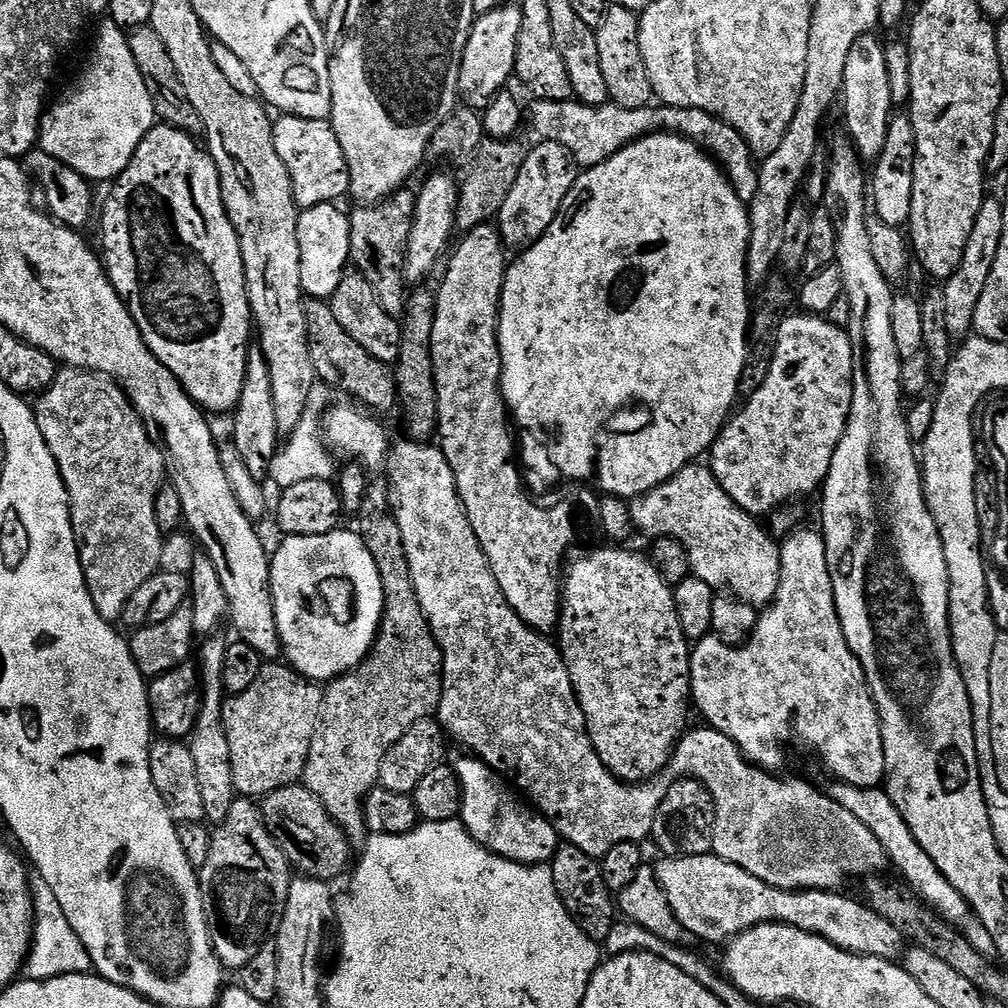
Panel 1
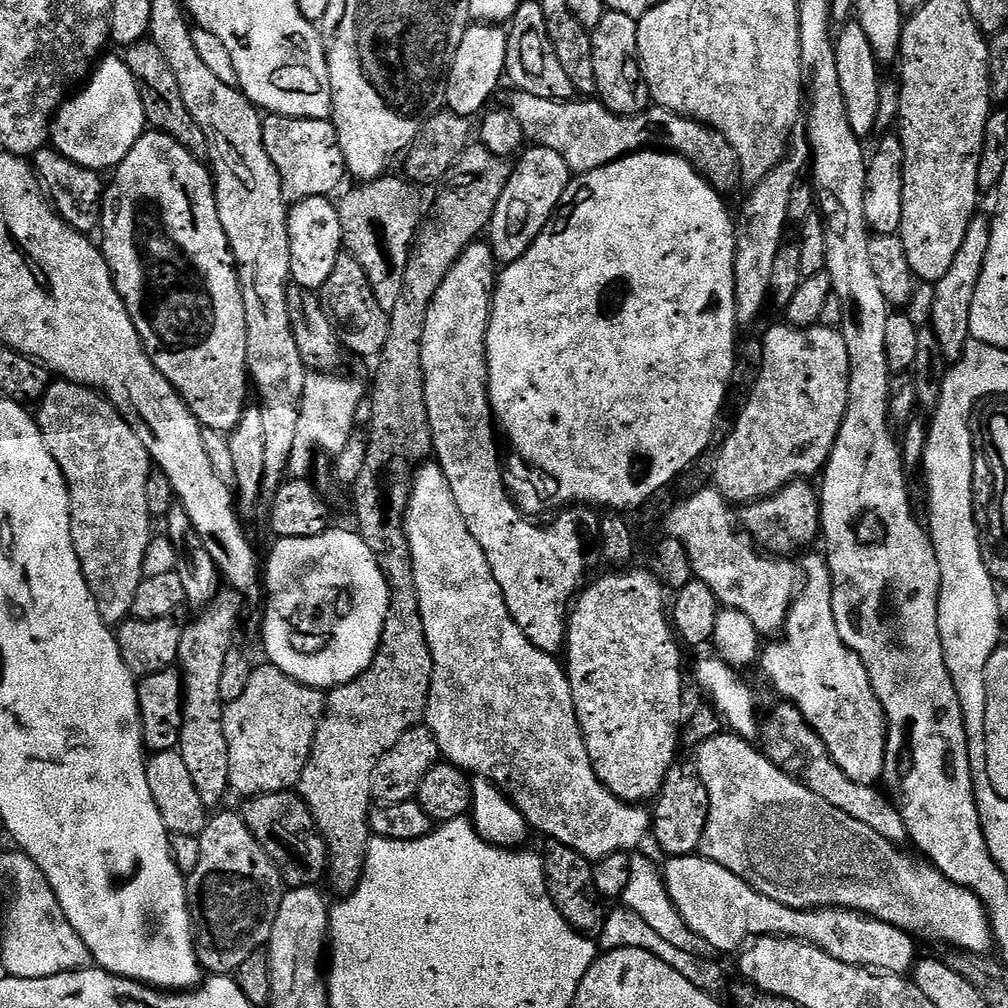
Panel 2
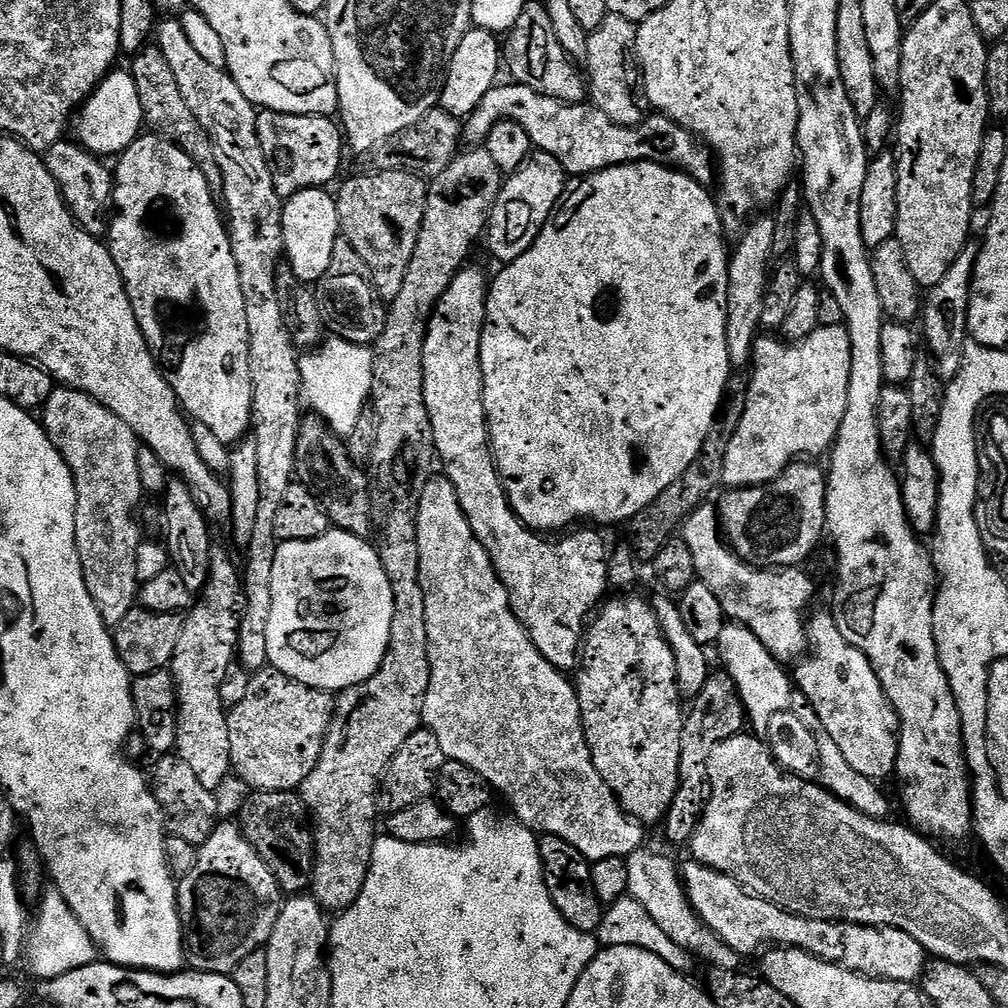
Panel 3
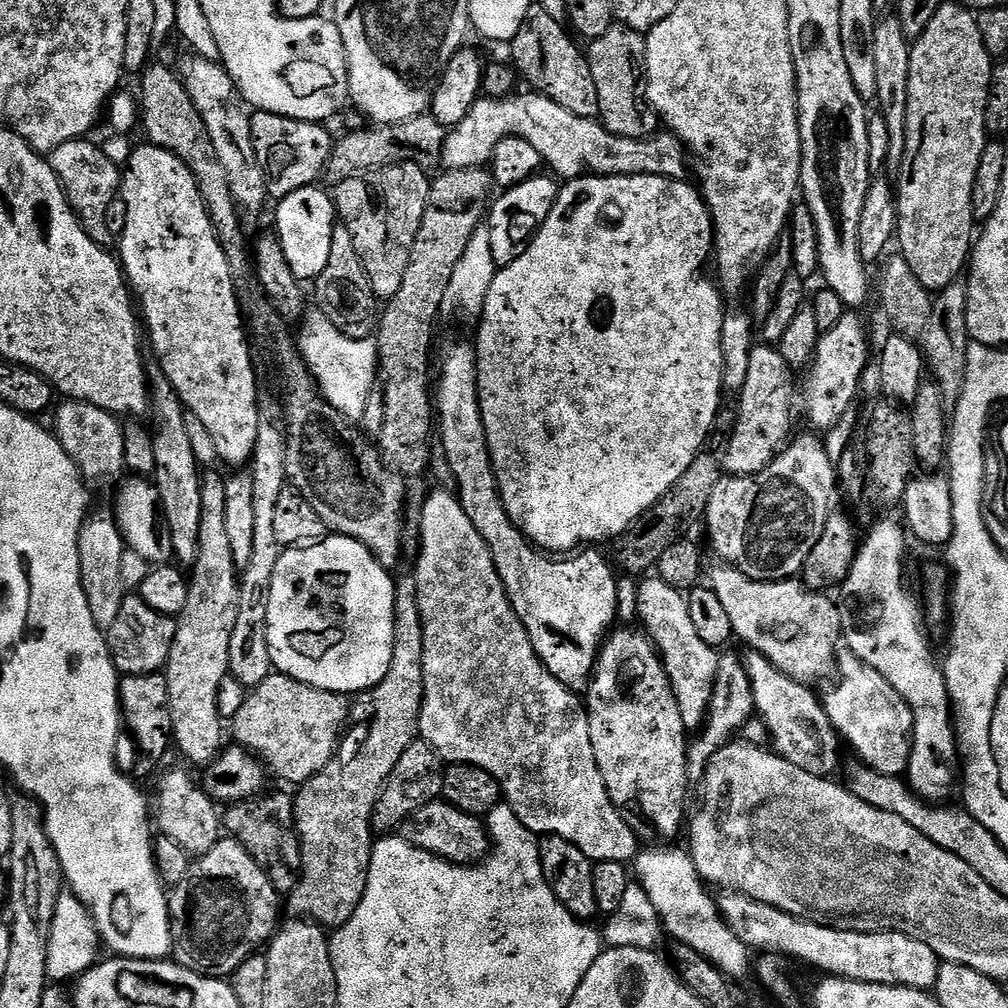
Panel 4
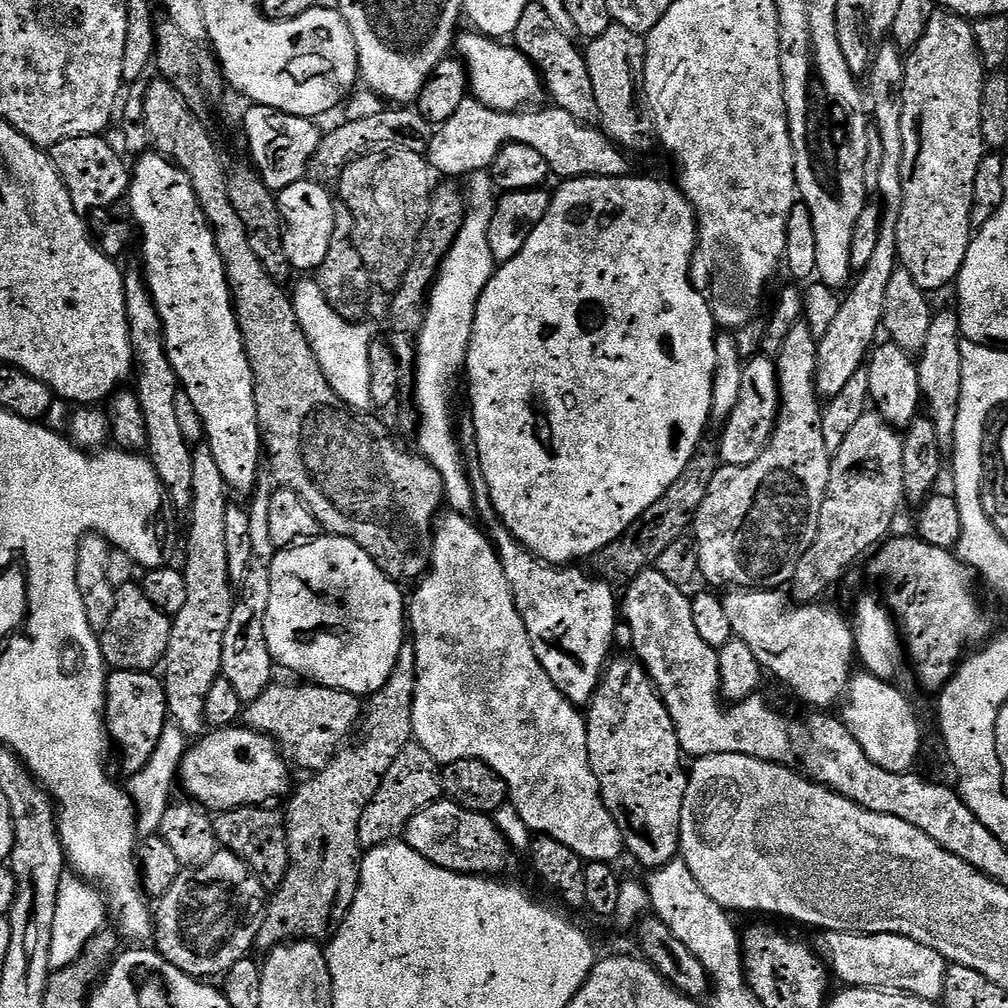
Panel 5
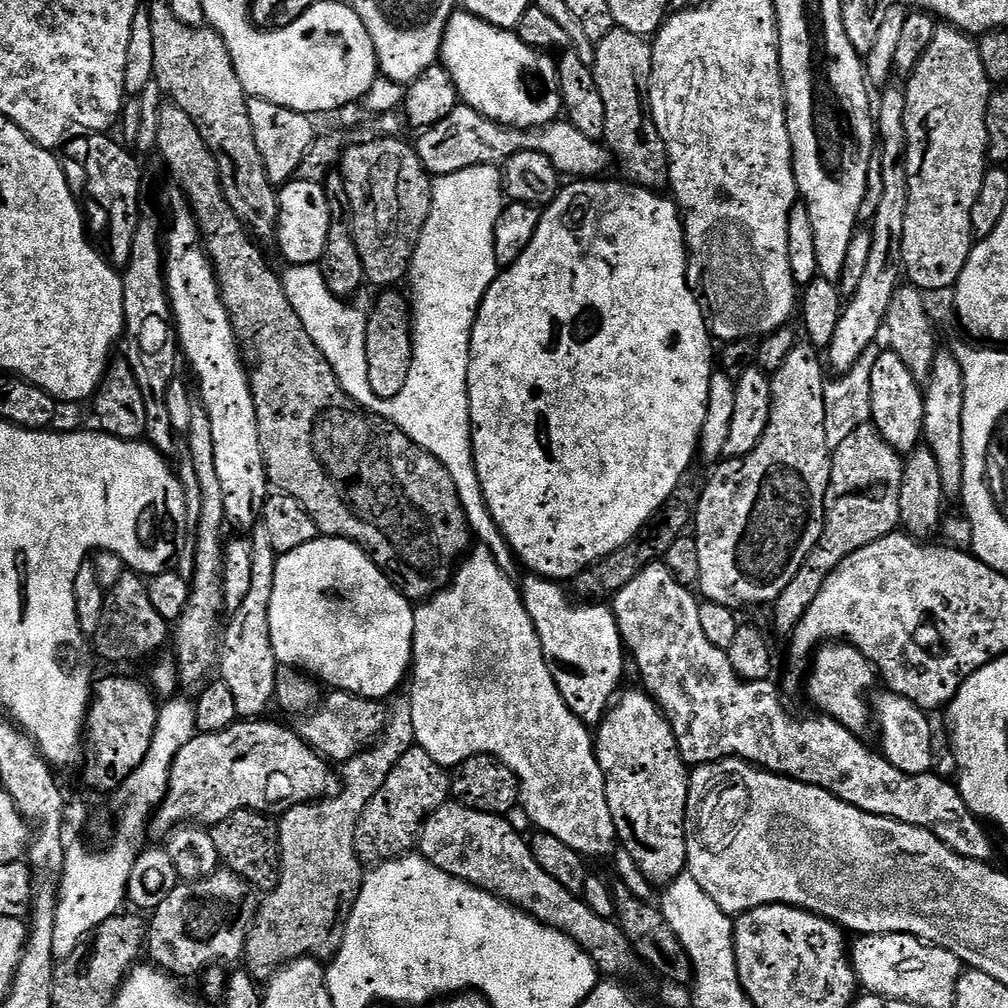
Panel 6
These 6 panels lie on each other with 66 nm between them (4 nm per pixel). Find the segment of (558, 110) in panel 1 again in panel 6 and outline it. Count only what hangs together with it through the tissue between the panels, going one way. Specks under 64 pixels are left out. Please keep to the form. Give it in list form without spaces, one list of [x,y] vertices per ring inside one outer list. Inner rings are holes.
[[[463,102],[457,103],[456,108],[454,110],[450,110],[450,114],[446,114],[446,118],[442,118],[442,122],[438,122],[432,128],[423,129],[423,131],[419,133],[419,136],[420,141],[415,141],[414,144],[416,153],[418,154],[418,158],[422,162],[424,169],[426,169],[426,171],[433,177],[445,176],[446,174],[458,174],[458,170],[466,170],[470,166],[482,166],[483,164],[494,164],[500,166],[503,165],[504,161],[519,152],[537,152],[543,156],[548,156],[550,158],[550,162],[556,167],[556,171],[568,178],[596,178],[601,174],[607,173],[604,171],[608,168],[608,160],[610,164],[610,153],[607,147],[605,147],[605,145],[599,140],[586,138],[586,136],[582,134],[582,130],[578,130],[575,126],[573,126],[573,124],[569,124],[567,122],[553,122],[551,124],[545,124],[543,128],[508,128],[504,124],[499,124],[490,118],[486,118],[482,114],[478,114],[478,110],[474,110],[469,104]]]

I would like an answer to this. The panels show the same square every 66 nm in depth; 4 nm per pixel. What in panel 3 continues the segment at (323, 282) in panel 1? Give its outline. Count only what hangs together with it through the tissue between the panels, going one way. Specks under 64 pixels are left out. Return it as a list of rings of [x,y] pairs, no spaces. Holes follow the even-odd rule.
[[[307,188],[287,197],[283,205],[282,230],[286,262],[303,284],[315,285],[330,267],[330,254],[334,254],[334,242],[342,236],[336,197],[324,188]]]

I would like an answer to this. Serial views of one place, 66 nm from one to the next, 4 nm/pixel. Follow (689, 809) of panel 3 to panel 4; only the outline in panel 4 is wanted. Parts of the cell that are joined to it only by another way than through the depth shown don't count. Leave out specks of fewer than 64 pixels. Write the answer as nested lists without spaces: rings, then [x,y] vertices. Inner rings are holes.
[[[729,650],[721,651],[718,655],[718,670],[714,674],[714,682],[712,683],[712,697],[708,703],[708,711],[703,717],[702,723],[704,723],[704,729],[697,734],[696,737],[691,737],[688,744],[688,779],[692,782],[703,781],[706,770],[708,769],[708,763],[714,758],[714,754],[718,754],[718,750],[722,750],[728,744],[733,743],[734,737],[732,736],[741,731],[744,725],[749,720],[753,719],[754,709],[752,707],[752,689],[748,683],[748,677],[744,674],[743,663]]]

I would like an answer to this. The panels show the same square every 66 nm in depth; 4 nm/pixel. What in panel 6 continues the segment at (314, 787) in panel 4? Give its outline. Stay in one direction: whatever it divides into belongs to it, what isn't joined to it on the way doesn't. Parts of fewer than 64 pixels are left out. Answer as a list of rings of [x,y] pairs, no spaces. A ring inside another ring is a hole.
[[[407,699],[400,700],[391,705],[388,722],[379,739],[343,765],[344,785],[337,796],[299,804],[279,817],[280,881],[257,907],[256,920],[242,957],[243,967],[257,982],[271,980],[289,960],[303,956],[331,961],[342,946],[352,907],[366,875],[365,865],[354,846],[358,822],[370,798],[382,790],[382,782],[386,782],[390,770],[398,766],[398,758],[415,744],[412,705]]]

